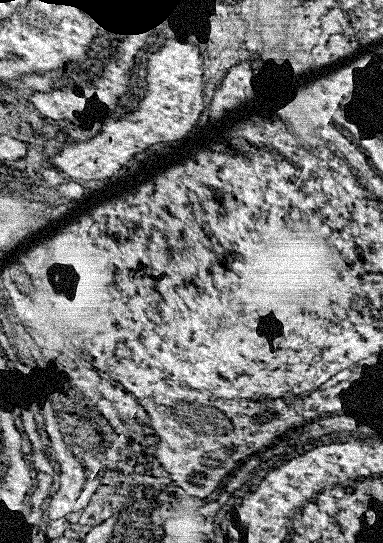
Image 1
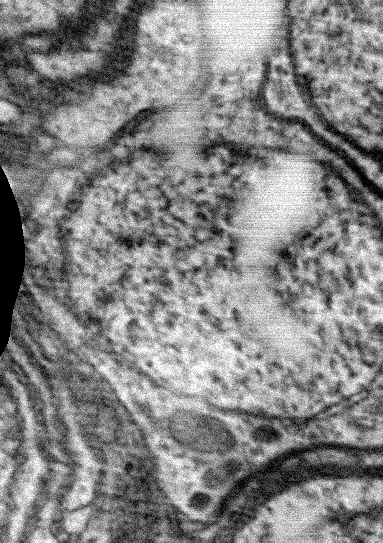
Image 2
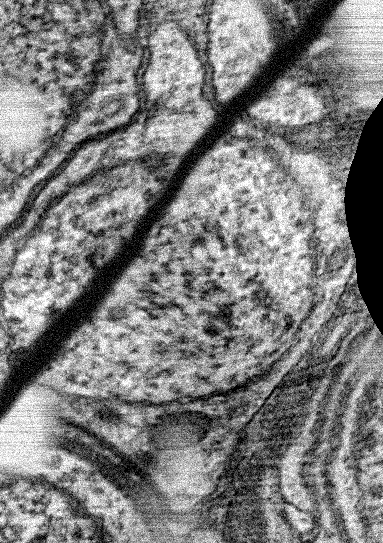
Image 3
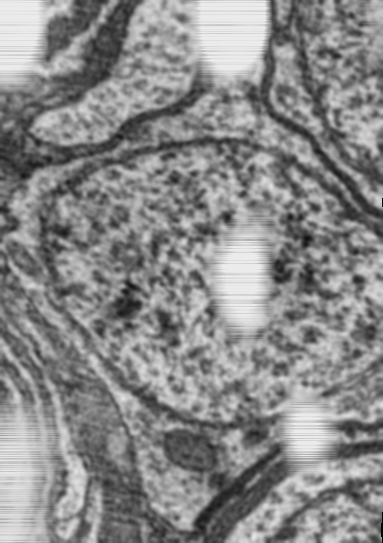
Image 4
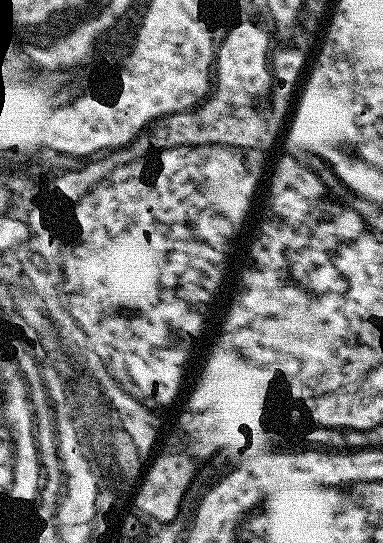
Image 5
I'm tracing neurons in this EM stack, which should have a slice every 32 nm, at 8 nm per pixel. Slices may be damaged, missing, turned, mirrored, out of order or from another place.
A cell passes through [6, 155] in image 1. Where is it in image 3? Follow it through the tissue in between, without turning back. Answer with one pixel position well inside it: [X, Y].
[370, 98]

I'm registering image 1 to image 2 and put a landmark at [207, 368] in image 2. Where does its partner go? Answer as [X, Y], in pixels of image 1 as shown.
[210, 364]

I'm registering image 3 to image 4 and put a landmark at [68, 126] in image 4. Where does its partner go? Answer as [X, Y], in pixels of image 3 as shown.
[290, 100]

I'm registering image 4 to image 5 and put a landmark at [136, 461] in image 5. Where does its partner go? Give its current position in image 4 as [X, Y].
[125, 450]

